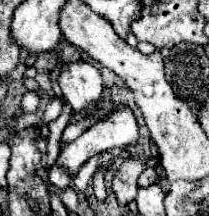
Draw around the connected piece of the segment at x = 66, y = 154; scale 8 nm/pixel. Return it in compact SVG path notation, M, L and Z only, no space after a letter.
M117 105L107 119L97 121L89 131L61 149L57 165L69 169L71 177L93 155L113 147L129 147L139 139L139 125L127 105Z

